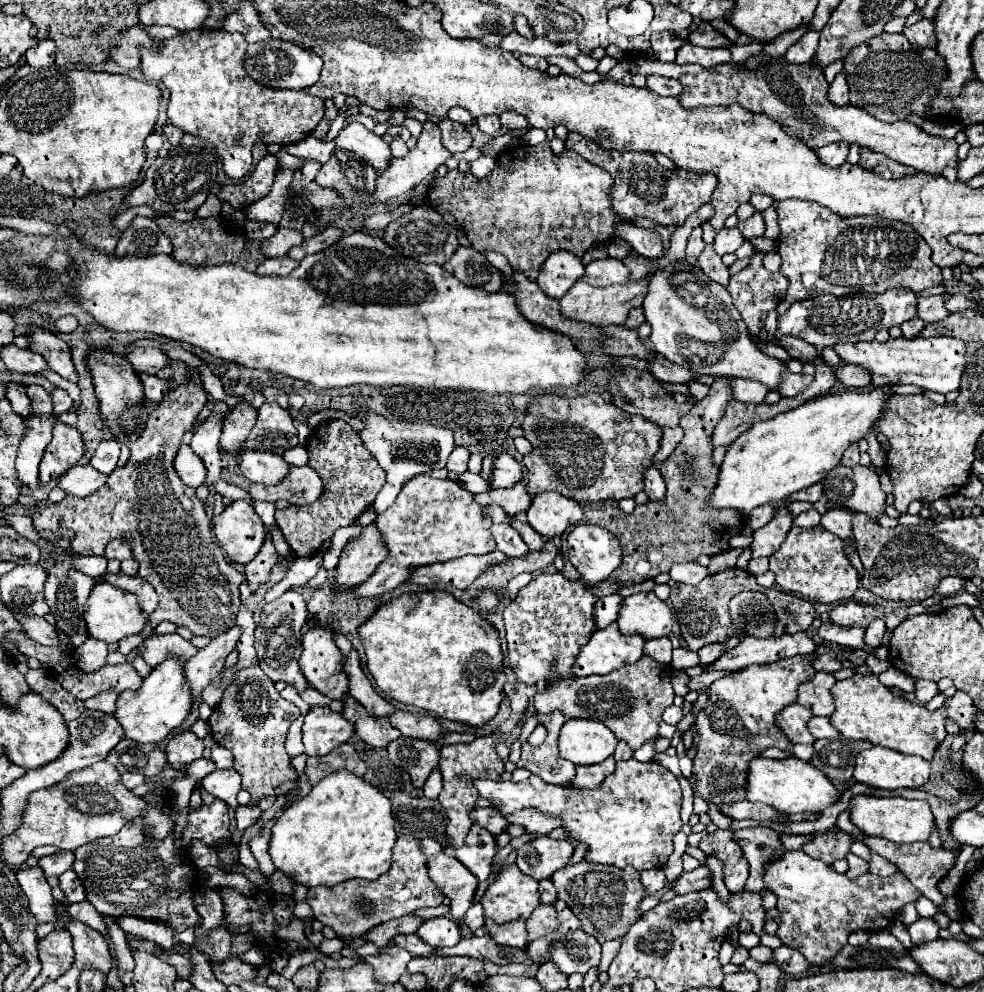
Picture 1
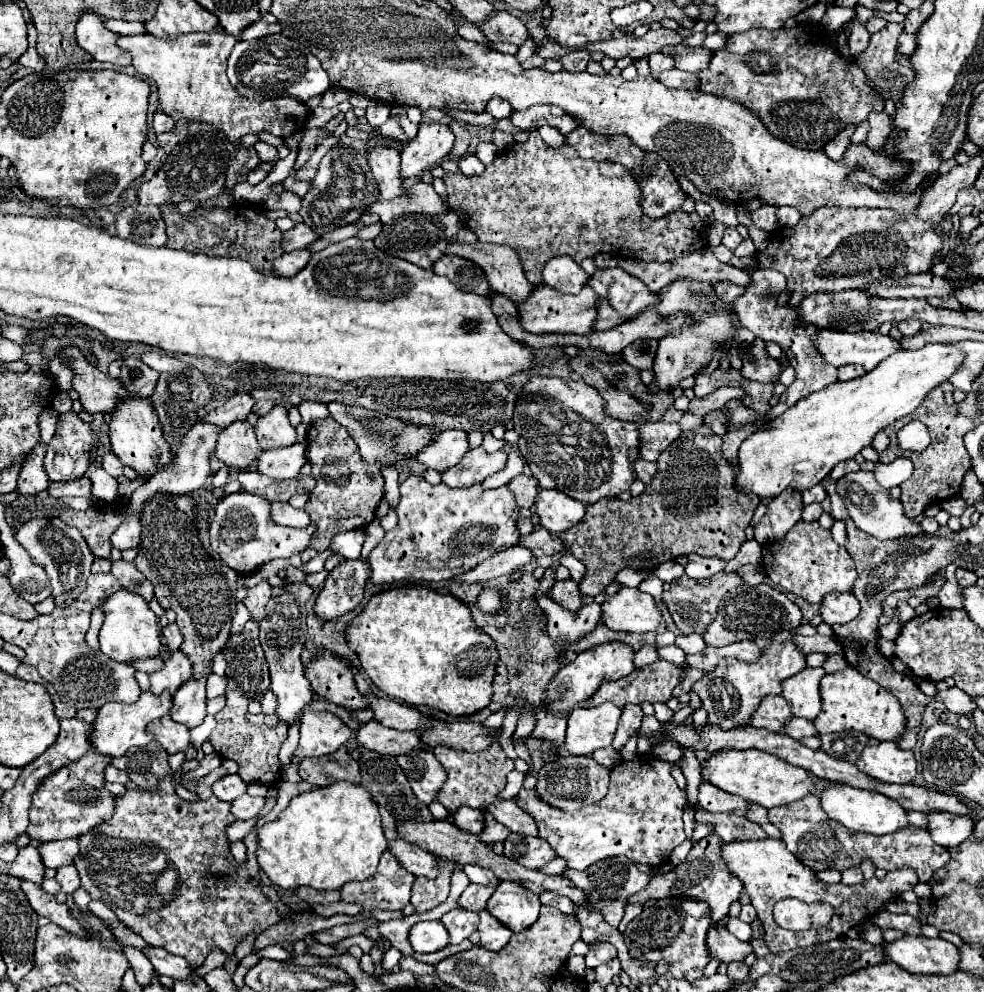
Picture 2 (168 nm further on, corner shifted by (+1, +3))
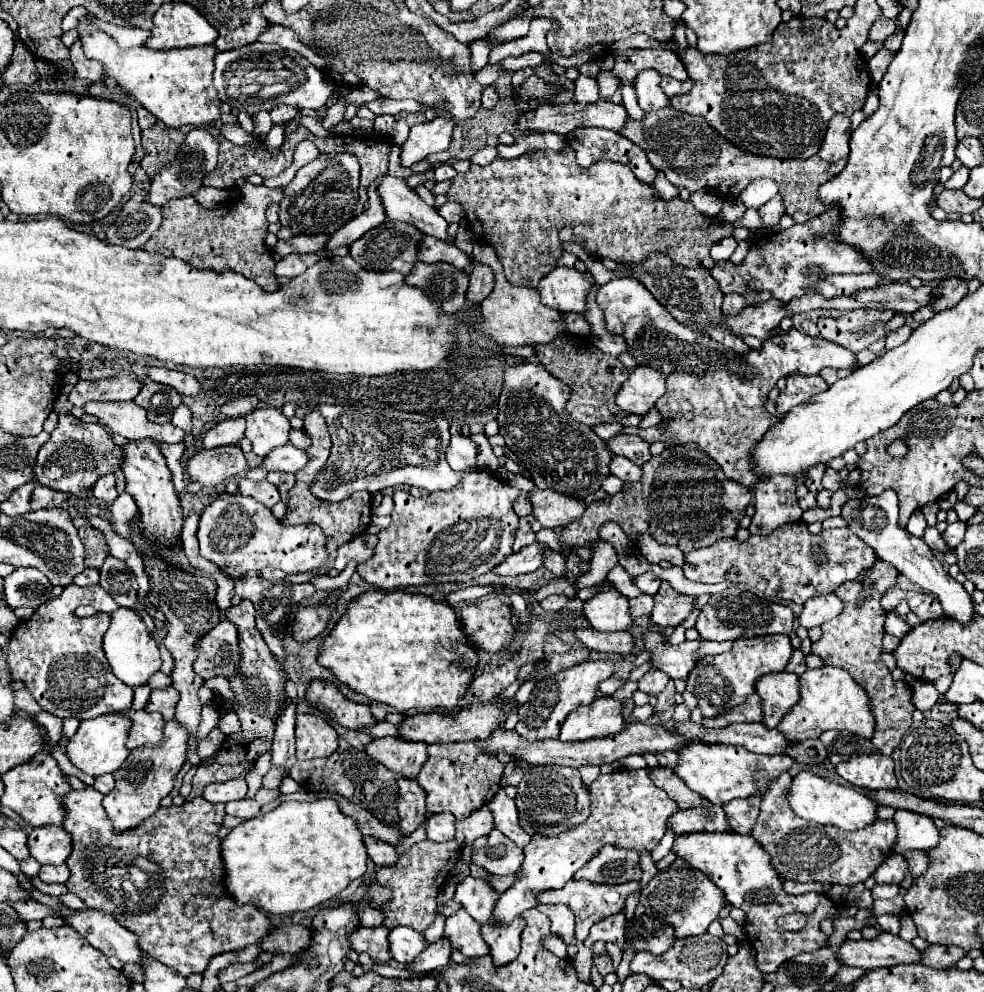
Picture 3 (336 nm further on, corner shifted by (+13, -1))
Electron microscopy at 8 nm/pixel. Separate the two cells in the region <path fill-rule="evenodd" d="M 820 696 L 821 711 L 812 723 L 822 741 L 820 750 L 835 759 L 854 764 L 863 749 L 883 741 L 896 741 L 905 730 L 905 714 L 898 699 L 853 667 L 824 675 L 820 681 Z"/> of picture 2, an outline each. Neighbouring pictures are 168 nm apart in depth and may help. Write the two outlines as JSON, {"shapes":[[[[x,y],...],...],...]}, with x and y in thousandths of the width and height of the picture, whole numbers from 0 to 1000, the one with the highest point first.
{"shapes":[[[[862,671],[837,680],[833,686],[833,702],[834,717],[825,726],[831,741],[873,738],[897,748],[911,747],[920,736],[920,720],[913,705],[867,672]]],[[[852,738],[833,741],[835,753],[833,756],[849,765],[869,769],[877,755],[891,752],[894,747],[873,738]]]]}

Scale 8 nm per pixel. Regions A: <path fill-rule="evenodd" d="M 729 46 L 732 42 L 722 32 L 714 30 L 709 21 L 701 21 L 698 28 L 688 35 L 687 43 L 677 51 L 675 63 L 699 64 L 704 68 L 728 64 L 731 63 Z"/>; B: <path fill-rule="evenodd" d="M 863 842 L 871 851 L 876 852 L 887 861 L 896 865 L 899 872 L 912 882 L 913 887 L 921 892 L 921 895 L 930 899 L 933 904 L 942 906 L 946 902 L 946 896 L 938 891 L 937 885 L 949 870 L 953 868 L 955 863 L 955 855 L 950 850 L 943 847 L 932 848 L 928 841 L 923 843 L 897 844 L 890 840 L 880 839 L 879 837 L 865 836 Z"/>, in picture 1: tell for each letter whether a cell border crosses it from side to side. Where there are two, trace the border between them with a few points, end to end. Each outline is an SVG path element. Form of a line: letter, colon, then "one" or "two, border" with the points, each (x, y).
A: two, border (687, 43), (704, 47), (727, 48)
B: one

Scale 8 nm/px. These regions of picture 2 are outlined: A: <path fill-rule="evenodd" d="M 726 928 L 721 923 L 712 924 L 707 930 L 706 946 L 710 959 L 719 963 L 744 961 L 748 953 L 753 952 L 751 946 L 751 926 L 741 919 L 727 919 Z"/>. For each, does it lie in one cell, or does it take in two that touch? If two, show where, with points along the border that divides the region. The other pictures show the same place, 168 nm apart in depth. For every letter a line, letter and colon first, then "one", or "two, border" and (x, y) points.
A: two, border (725, 928), (738, 939), (750, 942)

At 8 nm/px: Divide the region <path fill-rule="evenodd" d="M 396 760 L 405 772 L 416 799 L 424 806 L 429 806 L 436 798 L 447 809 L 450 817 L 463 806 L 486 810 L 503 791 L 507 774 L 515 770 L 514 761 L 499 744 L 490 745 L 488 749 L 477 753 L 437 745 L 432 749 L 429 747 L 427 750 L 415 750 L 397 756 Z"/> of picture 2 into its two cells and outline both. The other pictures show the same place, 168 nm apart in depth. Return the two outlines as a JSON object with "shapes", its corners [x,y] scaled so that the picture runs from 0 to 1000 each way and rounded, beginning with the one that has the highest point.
{"shapes":[[[[507,750],[498,751],[496,755],[485,759],[462,756],[452,751],[444,751],[438,756],[450,776],[454,778],[452,790],[446,796],[443,805],[454,816],[457,824],[471,813],[494,817],[511,797],[515,780],[523,776],[522,767],[513,760]]],[[[438,754],[403,762],[402,766],[412,778],[423,805],[431,813],[439,810],[452,790],[454,778],[448,773]]]]}

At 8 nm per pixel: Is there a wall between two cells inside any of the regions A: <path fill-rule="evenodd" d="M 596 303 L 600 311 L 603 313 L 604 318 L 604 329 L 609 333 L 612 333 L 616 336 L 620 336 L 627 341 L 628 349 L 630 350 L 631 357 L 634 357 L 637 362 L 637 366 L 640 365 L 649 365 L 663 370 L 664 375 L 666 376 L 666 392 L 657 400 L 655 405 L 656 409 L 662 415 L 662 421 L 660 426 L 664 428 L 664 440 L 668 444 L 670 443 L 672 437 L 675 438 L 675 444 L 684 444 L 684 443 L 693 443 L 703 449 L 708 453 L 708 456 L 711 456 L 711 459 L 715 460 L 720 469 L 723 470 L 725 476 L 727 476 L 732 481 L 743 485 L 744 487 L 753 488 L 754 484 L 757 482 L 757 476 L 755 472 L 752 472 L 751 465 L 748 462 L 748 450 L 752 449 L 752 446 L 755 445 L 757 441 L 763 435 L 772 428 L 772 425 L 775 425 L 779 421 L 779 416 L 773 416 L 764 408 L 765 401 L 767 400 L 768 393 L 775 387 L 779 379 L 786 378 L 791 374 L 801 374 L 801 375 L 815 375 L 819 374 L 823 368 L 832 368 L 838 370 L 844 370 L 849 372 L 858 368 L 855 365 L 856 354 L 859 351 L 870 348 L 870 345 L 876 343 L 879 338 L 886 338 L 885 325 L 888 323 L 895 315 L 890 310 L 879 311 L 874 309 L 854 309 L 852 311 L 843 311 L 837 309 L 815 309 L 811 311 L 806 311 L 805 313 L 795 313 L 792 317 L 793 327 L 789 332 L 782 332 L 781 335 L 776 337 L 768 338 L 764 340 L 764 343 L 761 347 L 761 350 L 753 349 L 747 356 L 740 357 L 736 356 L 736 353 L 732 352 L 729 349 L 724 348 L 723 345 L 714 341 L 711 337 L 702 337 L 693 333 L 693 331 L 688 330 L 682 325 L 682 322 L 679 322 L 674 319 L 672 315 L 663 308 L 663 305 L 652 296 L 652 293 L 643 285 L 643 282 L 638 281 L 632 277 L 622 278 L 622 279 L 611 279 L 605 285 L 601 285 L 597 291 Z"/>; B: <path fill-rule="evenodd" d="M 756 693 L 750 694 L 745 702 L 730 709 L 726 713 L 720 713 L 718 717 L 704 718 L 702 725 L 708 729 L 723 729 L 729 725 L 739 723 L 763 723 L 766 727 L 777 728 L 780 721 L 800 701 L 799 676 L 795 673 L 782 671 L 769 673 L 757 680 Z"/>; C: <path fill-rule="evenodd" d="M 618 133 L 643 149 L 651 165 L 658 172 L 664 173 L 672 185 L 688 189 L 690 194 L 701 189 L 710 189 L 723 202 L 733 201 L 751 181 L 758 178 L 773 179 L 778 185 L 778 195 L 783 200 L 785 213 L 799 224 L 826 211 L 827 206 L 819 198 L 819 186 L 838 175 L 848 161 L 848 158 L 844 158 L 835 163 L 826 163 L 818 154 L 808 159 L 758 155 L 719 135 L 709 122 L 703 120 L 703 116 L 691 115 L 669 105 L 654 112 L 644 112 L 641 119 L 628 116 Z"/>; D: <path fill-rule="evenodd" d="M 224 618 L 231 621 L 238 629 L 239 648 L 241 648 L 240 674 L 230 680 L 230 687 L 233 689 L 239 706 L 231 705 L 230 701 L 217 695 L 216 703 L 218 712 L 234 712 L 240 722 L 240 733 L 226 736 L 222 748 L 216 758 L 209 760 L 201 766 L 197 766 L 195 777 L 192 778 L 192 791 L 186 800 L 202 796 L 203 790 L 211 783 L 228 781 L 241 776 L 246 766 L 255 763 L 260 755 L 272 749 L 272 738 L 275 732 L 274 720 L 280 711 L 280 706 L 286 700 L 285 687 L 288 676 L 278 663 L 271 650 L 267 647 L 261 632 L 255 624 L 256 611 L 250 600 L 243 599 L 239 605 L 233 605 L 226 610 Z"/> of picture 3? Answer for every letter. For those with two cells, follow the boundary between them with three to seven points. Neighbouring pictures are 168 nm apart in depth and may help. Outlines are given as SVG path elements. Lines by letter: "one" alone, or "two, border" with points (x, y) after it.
A: two, border (794, 328), (804, 334), (821, 336), (838, 342), (850, 348), (855, 354)
B: two, border (756, 691), (756, 694), (762, 700), (762, 721)
C: one
D: one

